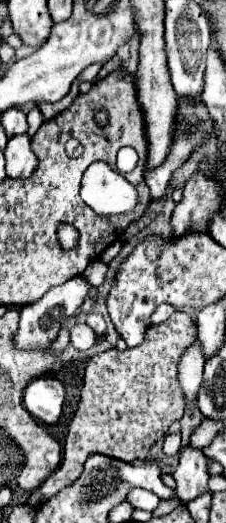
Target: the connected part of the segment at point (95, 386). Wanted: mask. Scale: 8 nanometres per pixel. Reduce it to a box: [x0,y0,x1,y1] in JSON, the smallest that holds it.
[29,332,195,506]

